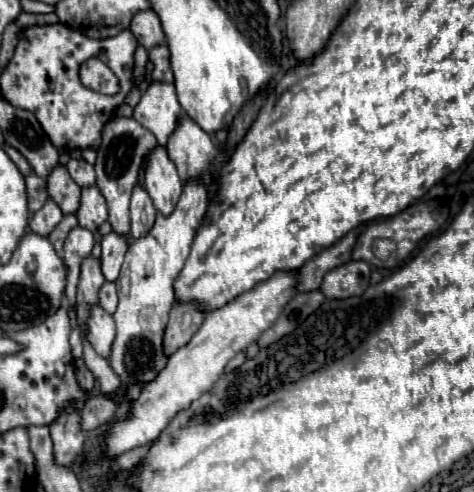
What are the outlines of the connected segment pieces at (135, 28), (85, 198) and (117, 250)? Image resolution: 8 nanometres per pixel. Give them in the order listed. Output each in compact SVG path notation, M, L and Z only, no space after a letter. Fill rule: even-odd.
M142 10L140 14L136 14L136 18L132 18L130 30L146 50L150 50L158 44L164 44L164 40L166 40L160 18L154 10Z
M96 186L82 190L82 202L76 216L78 216L78 224L92 232L96 232L108 220L106 200Z
M110 232L104 236L104 240L102 240L102 274L108 282L116 282L126 250L128 250L128 242L124 238L120 238L120 234Z

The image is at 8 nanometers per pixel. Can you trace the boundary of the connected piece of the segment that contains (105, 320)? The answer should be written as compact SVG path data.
M96 306L96 310L92 310L92 318L88 320L88 326L90 326L88 340L92 342L94 350L102 358L108 358L110 350L112 350L112 342L116 338L116 326L114 326L112 314L108 314L100 306Z

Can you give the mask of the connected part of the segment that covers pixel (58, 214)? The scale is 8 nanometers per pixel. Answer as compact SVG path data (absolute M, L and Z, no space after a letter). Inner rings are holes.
M50 198L38 212L32 214L32 218L30 218L30 230L36 232L36 234L40 234L40 236L48 236L62 218L64 218L62 210Z

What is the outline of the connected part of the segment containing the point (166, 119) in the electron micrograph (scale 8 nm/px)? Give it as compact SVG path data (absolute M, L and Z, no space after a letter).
M150 82L142 94L140 104L134 108L134 118L154 132L158 146L166 146L170 134L176 130L182 116L182 108L176 98L174 84Z

